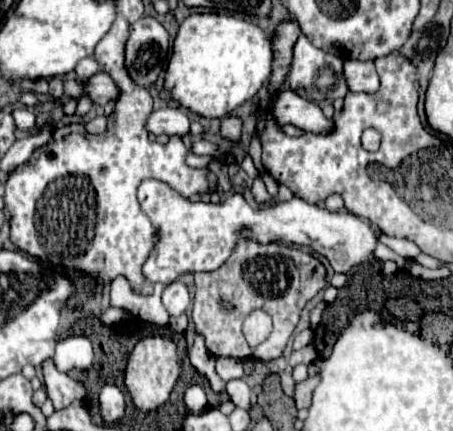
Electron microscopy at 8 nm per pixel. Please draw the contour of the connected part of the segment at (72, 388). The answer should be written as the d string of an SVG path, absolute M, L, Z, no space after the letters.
M51 360L43 366L43 378L55 410L63 410L73 400L81 400L85 396L85 386L77 380L71 380L67 374L59 374Z

